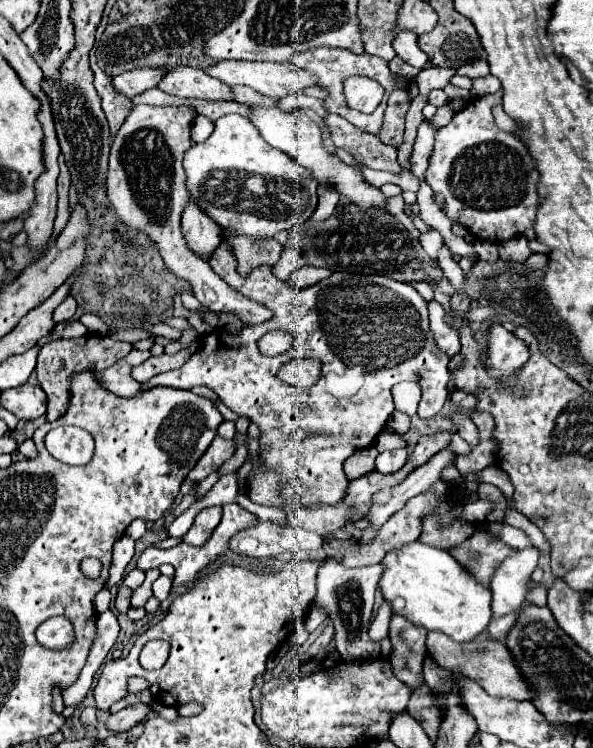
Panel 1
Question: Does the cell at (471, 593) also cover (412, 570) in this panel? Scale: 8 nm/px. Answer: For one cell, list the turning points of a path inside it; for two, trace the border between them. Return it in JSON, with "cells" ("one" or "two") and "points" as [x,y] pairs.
{"cells":"one","points":[[441,583]]}

